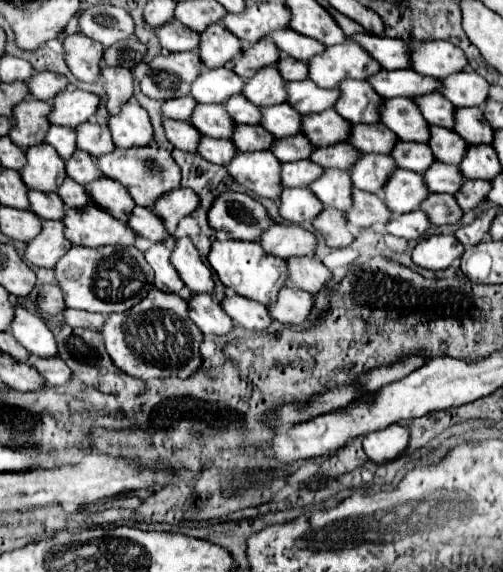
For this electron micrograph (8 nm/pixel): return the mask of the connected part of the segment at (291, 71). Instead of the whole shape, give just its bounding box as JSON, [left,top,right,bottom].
[276,56,308,80]

